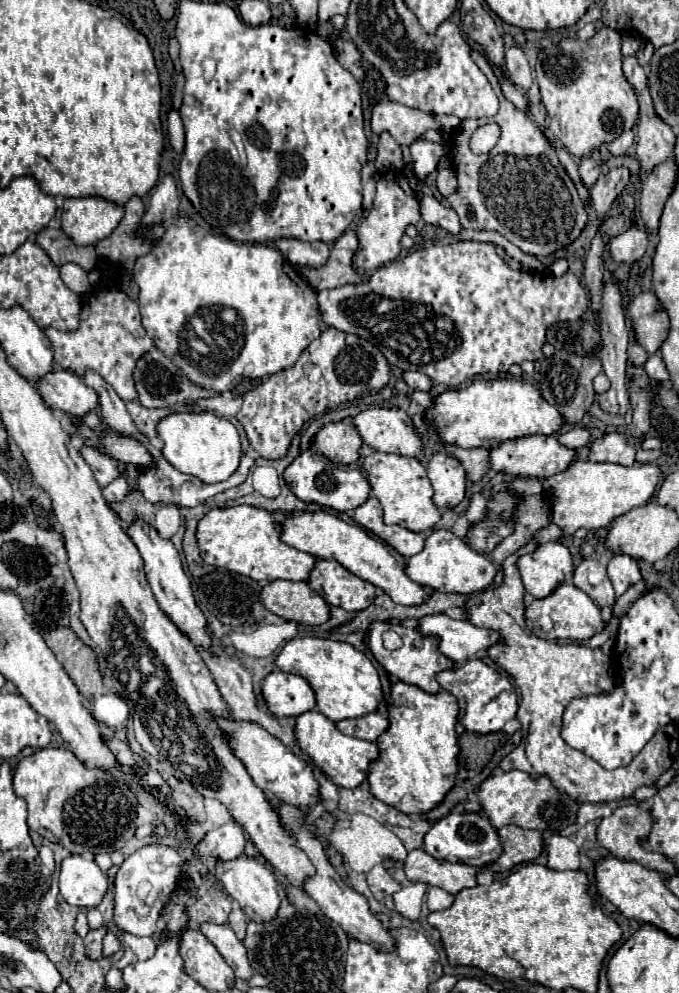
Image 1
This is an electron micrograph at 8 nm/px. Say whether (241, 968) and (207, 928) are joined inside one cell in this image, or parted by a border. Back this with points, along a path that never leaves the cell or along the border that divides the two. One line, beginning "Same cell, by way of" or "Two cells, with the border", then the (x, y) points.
Same cell, by way of (223, 945)

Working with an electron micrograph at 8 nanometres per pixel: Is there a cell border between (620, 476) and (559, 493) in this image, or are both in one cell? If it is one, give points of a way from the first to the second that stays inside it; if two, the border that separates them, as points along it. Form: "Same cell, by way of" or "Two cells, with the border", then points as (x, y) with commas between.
Same cell, by way of (591, 483)

